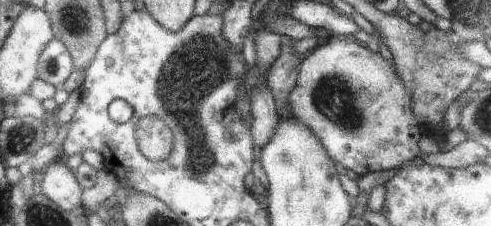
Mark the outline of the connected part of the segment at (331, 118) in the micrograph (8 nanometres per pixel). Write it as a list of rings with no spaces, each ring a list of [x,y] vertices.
[[[332,36],[328,43],[315,47],[302,57],[296,85],[288,97],[291,109],[299,117],[297,120],[320,138],[324,149],[336,163],[363,176],[370,172],[393,172],[410,159],[418,160],[420,131],[416,115],[412,115],[412,103],[400,81],[396,68],[380,52],[372,52],[366,45],[349,37]]]

